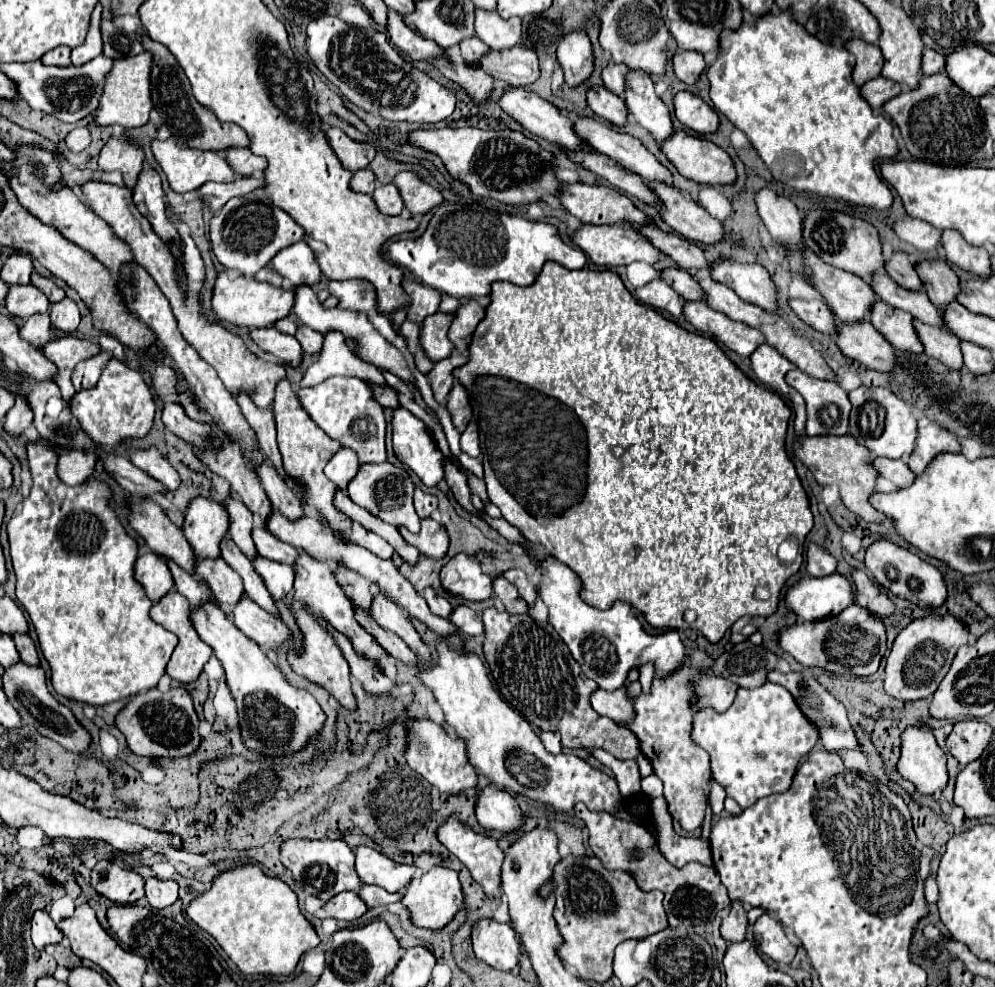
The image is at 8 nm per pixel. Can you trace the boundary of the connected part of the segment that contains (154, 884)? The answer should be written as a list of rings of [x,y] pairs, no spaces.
[[[157,877],[145,879],[145,897],[153,909],[165,909],[177,901],[179,885],[175,881],[161,881]]]

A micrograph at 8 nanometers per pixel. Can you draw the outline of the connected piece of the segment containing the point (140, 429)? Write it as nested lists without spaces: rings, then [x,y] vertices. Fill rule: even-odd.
[[[117,359],[109,361],[95,387],[77,391],[69,399],[69,405],[81,427],[103,449],[113,449],[125,437],[145,437],[155,417],[155,397],[151,387],[143,381],[139,371],[129,369]]]

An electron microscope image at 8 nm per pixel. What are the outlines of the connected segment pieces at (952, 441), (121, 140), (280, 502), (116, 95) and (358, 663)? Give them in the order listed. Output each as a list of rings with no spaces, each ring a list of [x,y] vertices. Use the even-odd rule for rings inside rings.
[[[931,423],[931,425],[919,429],[917,449],[913,451],[913,455],[909,457],[907,463],[917,475],[921,475],[939,453],[959,453],[959,449],[961,449],[961,445],[957,441],[957,435]]]
[[[125,133],[119,137],[111,137],[99,155],[99,169],[101,171],[121,171],[125,185],[133,189],[137,183],[137,175],[143,167],[143,149],[133,145]]]
[[[263,461],[257,467],[257,475],[259,475],[263,489],[269,497],[269,501],[273,503],[273,507],[277,507],[281,513],[285,513],[287,517],[293,517],[293,519],[303,515],[303,503],[301,503],[299,495],[291,489],[291,485],[285,481],[285,477],[281,477],[271,463]]]
[[[143,51],[135,57],[115,61],[115,69],[107,77],[101,105],[95,113],[95,121],[99,125],[121,125],[125,129],[133,129],[133,127],[143,127],[149,121],[149,113],[153,109],[153,103],[151,103],[151,63],[153,63],[153,55],[149,51]]]
[[[331,625],[327,627],[327,631],[331,633],[331,637],[337,641],[337,645],[341,647],[343,651],[343,657],[347,659],[349,667],[351,667],[351,675],[357,677],[363,685],[363,689],[367,693],[375,693],[375,695],[387,695],[393,687],[391,679],[383,673],[383,669],[377,665],[377,661],[373,659],[367,659],[363,655],[357,655],[355,649],[353,649],[353,643],[347,635],[339,633],[337,629],[333,629]]]

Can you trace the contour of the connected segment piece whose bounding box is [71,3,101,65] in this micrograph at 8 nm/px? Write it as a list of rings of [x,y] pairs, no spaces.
[[[97,3],[93,13],[91,13],[91,27],[87,33],[87,39],[83,45],[73,49],[71,61],[73,65],[85,65],[87,61],[95,59],[97,55],[101,55],[101,33],[99,33],[99,23],[101,23],[101,5]]]

